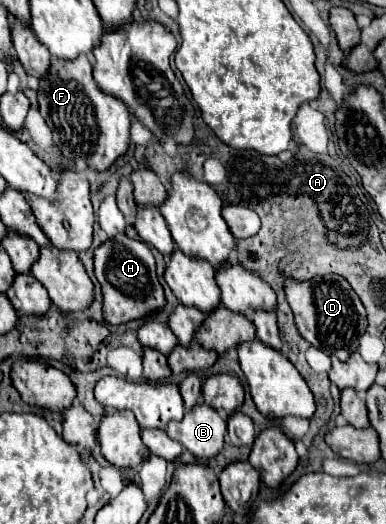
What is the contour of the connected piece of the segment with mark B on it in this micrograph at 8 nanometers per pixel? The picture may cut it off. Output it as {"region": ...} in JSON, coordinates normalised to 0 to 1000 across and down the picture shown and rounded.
{"region":[[[518,767],[518,775],[482,786],[466,805],[446,805],[430,824],[513,878],[544,878],[560,874],[580,855],[585,802],[560,782]]]}

